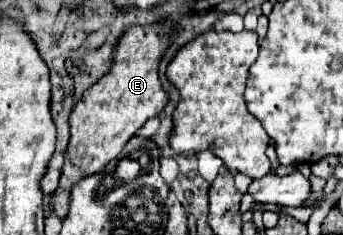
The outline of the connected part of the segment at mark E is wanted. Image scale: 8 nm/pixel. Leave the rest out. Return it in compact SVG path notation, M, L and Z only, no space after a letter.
M161 20L147 26L125 28L125 34L121 34L113 52L111 70L97 84L85 90L83 98L75 104L69 116L71 138L65 152L61 182L51 204L51 208L57 212L59 218L67 216L71 202L71 188L81 180L81 176L103 170L105 162L117 158L123 146L129 142L129 138L151 116L159 114L169 102L169 96L159 80L159 62L169 44L175 40L177 32L179 32L177 24L169 20Z

